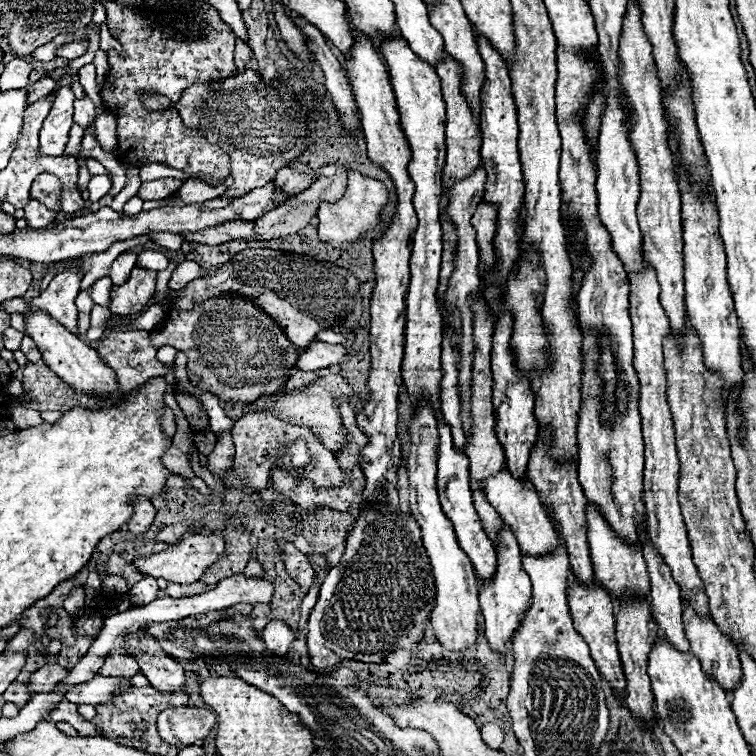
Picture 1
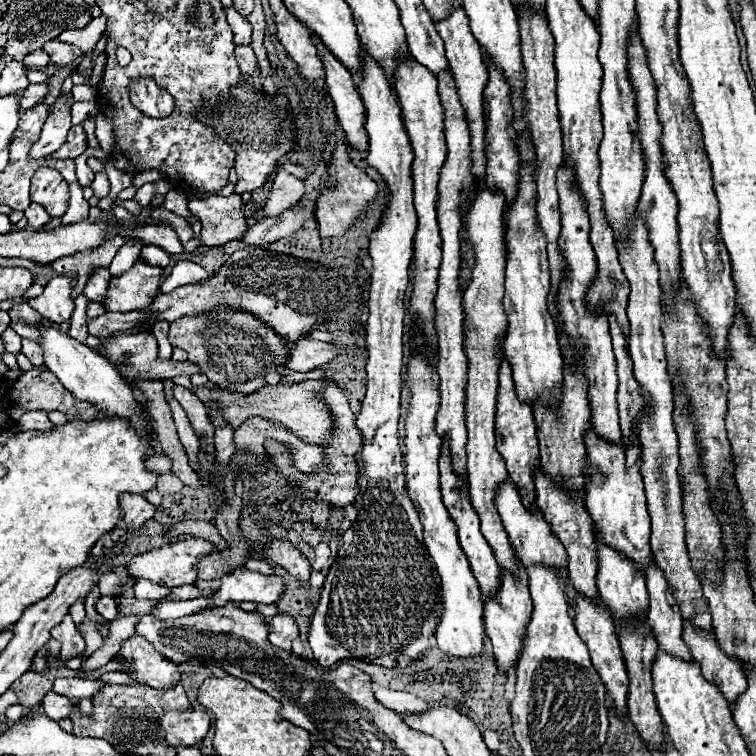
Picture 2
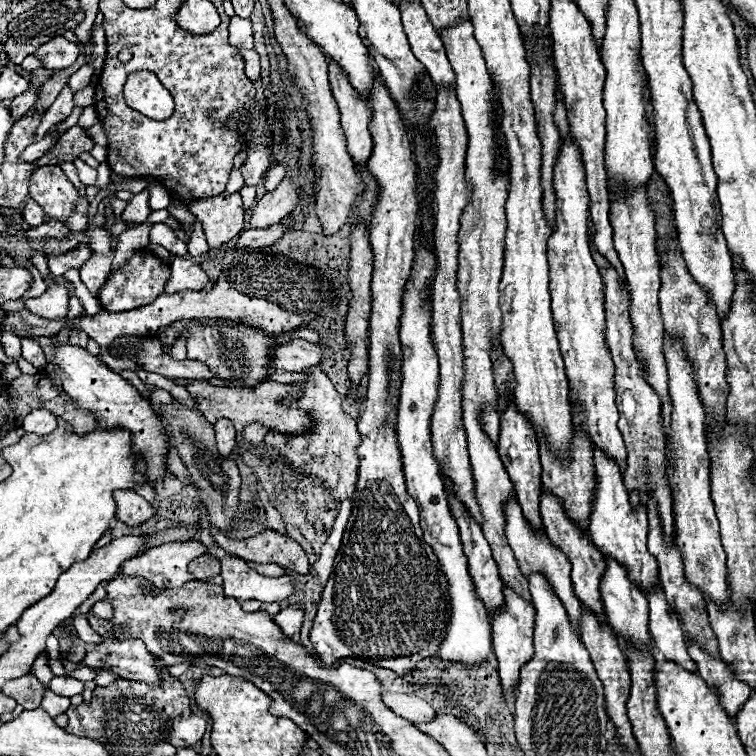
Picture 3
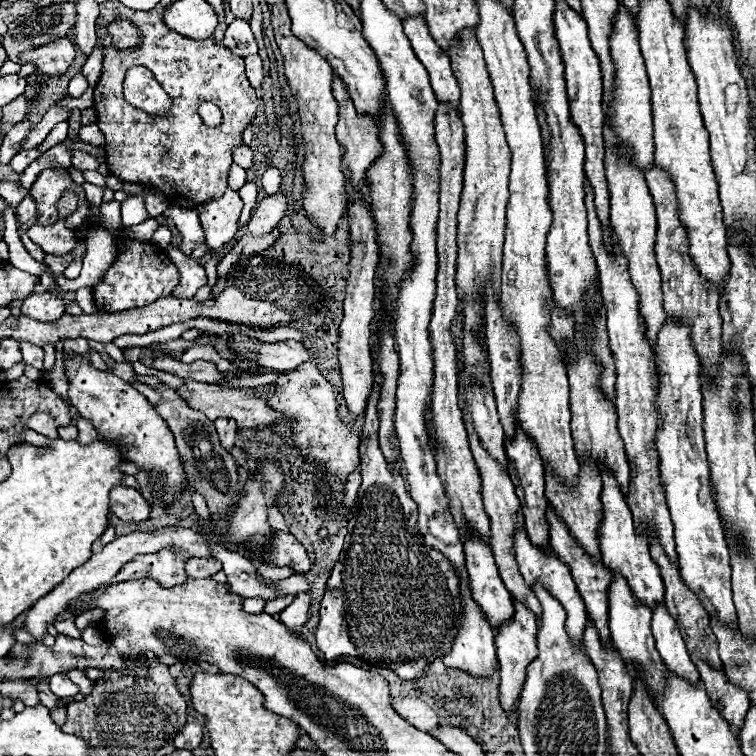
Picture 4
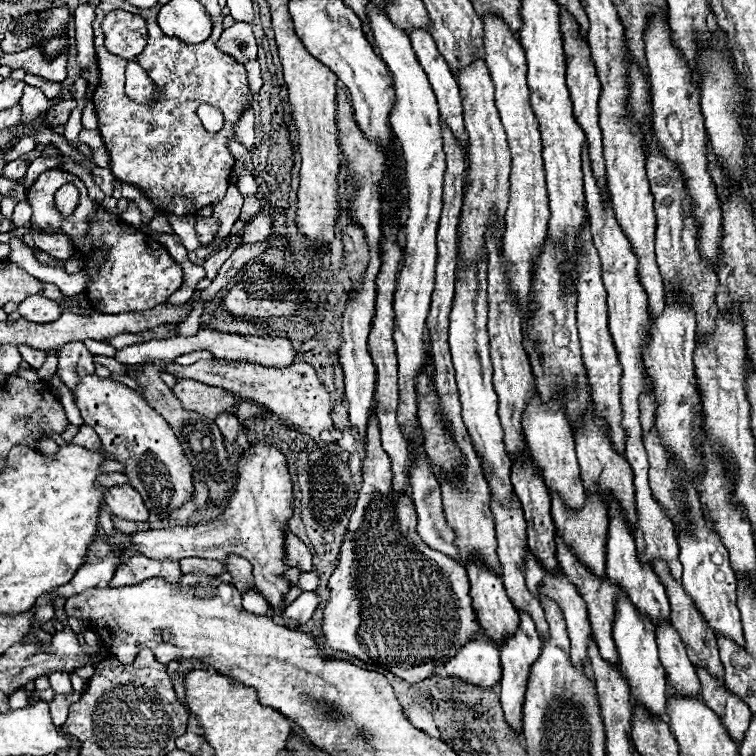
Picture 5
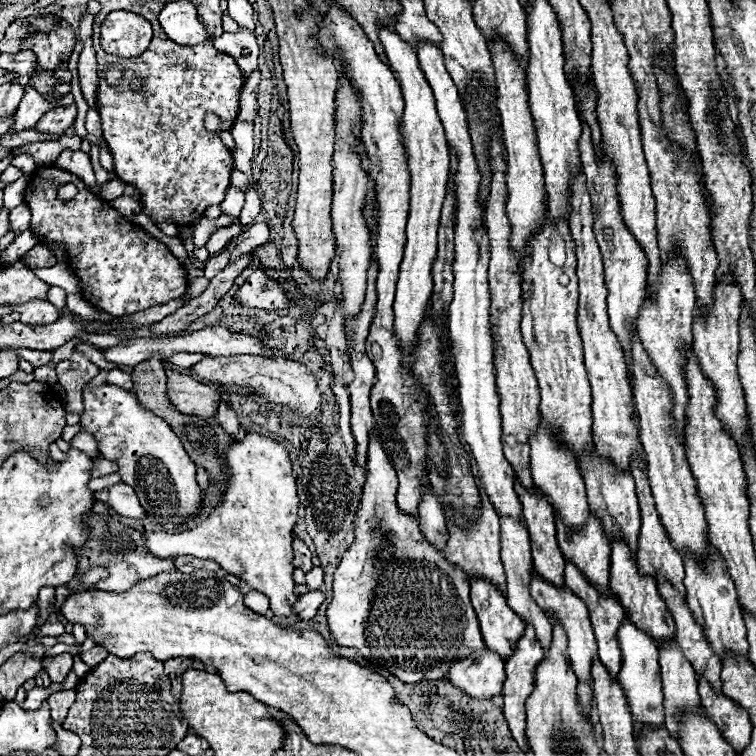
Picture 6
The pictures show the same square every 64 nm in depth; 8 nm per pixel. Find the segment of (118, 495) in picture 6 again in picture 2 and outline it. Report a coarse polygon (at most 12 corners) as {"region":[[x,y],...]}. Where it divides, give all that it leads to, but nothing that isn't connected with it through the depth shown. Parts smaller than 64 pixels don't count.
{"region":[[122,494],[124,524],[138,530],[154,516],[156,506],[140,494]]}

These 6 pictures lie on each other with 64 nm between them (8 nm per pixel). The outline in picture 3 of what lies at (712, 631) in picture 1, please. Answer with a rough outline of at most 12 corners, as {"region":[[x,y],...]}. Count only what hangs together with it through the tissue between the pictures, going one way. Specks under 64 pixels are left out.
{"region":[[692,642],[688,652],[698,674],[722,708],[736,718],[750,686],[734,680],[722,658],[708,656]]}

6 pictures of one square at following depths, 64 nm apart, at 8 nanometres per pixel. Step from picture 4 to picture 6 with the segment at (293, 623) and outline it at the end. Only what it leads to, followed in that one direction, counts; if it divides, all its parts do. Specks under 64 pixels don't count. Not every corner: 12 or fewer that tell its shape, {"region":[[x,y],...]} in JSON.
{"region":[[310,590],[294,604],[300,620],[310,620],[318,612],[326,594]]}

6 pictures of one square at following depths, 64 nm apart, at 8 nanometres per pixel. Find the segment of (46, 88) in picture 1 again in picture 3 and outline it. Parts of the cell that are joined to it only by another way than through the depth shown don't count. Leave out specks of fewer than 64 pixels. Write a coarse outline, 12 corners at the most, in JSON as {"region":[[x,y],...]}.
{"region":[[34,88],[10,100],[14,118],[26,116],[36,100]]}

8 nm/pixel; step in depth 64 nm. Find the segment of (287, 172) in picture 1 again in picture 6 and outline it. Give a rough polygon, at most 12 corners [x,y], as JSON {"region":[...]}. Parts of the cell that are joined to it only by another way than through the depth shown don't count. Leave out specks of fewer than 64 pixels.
{"region":[[266,222],[248,226],[238,236],[238,246],[230,254],[250,254],[268,242],[270,228]]}

